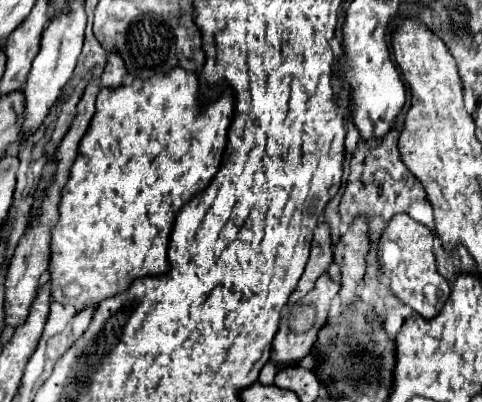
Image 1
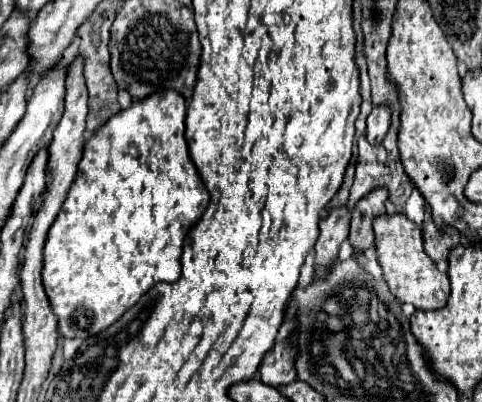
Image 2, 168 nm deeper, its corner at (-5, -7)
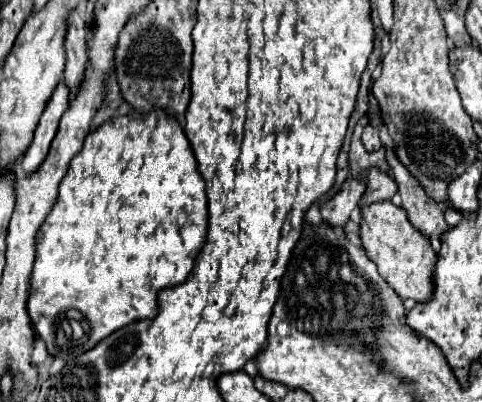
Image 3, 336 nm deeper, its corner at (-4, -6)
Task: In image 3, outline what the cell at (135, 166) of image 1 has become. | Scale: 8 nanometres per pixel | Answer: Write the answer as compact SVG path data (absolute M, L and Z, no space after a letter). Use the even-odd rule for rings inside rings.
M152 110L152 114L130 118L130 116L118 116L106 124L102 124L98 130L90 132L84 140L82 150L70 160L68 172L60 182L58 200L52 206L52 212L46 216L44 224L40 226L36 234L36 260L28 290L28 312L32 326L36 334L46 342L46 350L54 358L62 358L64 362L70 362L78 358L80 354L92 350L98 342L102 342L112 332L128 326L136 320L152 320L158 314L158 292L170 286L176 286L184 282L194 266L196 254L200 252L208 228L208 202L206 202L206 184L204 178L198 172L196 156L190 148L190 142L186 134L182 132L178 122L172 122L172 118L164 118L164 110Z

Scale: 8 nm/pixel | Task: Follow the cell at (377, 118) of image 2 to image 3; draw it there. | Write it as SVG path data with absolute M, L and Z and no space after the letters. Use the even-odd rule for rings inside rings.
M368 124L368 126L364 128L364 132L362 132L362 142L364 142L364 148L366 148L368 152L376 152L376 150L382 148L380 136L378 136L378 132L376 132L370 124Z

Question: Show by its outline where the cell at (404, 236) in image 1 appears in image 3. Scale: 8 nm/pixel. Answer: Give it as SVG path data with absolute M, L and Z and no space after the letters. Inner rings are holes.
M392 202L368 204L360 210L360 240L366 256L378 266L380 276L394 288L400 298L412 298L416 302L428 300L432 294L432 270L436 264L436 252L430 240L420 234L406 218L406 210L394 206Z

